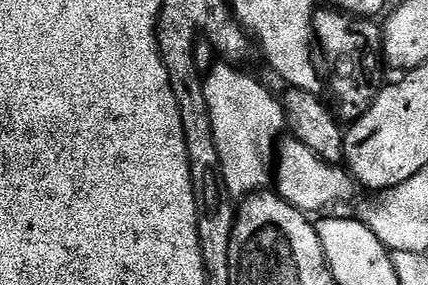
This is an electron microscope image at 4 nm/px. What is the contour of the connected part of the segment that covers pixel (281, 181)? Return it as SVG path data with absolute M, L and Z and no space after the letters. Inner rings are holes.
M284 136L277 146L277 156L273 166L273 185L281 199L295 209L308 215L326 214L334 205L347 201L357 192L355 178L343 165L330 165L318 157L313 150L305 147L296 137Z

